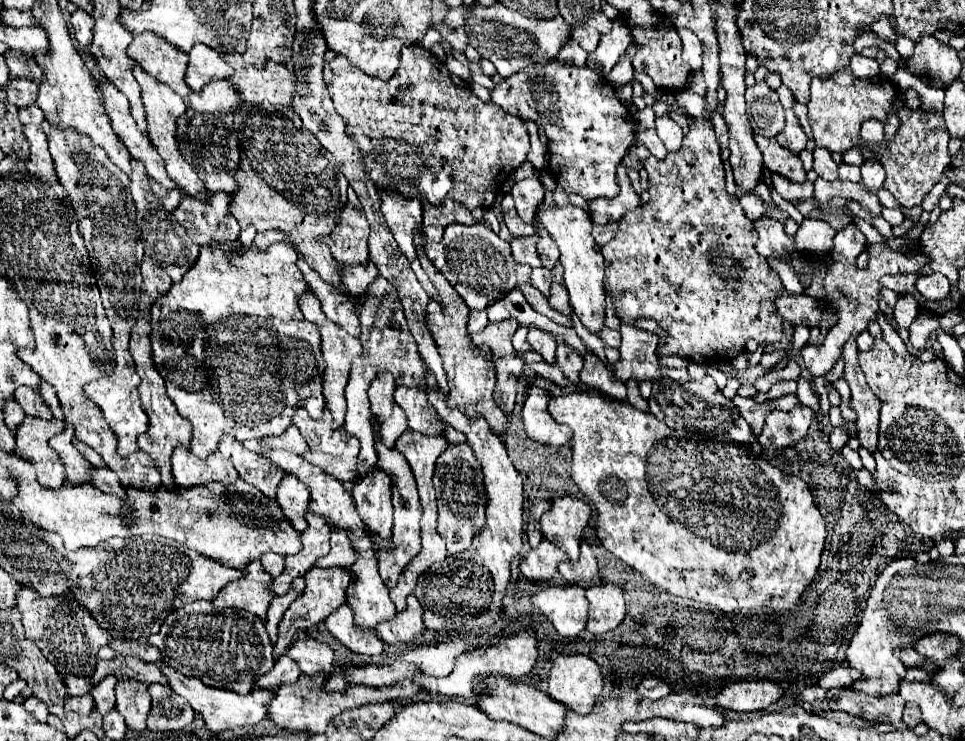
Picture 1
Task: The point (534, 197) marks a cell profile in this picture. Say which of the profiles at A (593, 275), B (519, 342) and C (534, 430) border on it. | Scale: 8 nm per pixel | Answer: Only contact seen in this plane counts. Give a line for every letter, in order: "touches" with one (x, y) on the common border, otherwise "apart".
A: touches (537, 207)
B: apart
C: apart

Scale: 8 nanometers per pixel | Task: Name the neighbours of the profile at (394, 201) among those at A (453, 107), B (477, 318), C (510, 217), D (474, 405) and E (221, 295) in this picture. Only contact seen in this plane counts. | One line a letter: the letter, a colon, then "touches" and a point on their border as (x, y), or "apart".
A: touches (401, 194)
B: apart
C: apart
D: touches (424, 270)
E: apart

